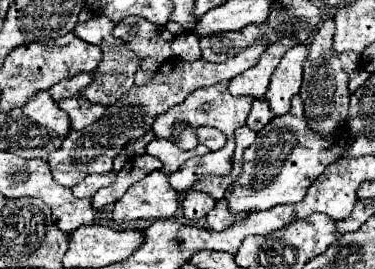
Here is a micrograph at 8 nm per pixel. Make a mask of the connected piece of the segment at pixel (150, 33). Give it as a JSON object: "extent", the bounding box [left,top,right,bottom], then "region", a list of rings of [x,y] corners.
{"extent":[113,16,173,85],"region":[[[129,16],[123,21],[119,21],[113,29],[113,37],[121,39],[123,43],[127,43],[127,47],[137,53],[141,65],[135,73],[135,85],[145,85],[155,73],[155,69],[159,69],[159,65],[163,65],[163,61],[171,59],[171,41],[173,35],[159,25],[149,23],[147,19],[139,16]]]}

